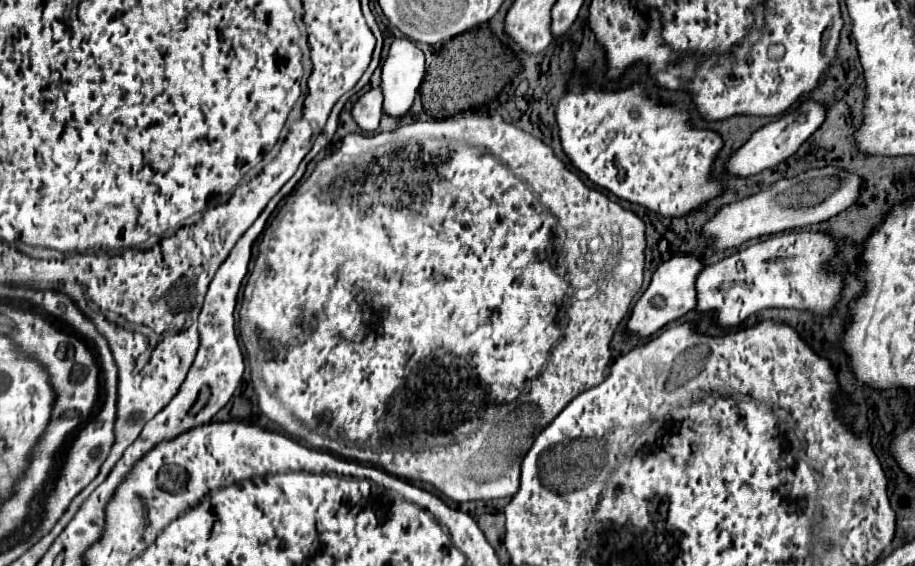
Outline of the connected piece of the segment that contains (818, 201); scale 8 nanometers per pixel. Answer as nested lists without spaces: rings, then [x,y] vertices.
[[[838,165],[810,169],[798,177],[780,179],[768,191],[760,191],[752,197],[746,197],[742,201],[722,207],[722,211],[718,211],[718,215],[704,225],[704,233],[712,237],[714,247],[728,249],[752,237],[772,235],[772,233],[782,233],[796,227],[822,223],[842,213],[846,207],[852,207],[854,203],[858,203],[858,195],[862,187],[864,187],[864,179],[860,175],[846,171]]]

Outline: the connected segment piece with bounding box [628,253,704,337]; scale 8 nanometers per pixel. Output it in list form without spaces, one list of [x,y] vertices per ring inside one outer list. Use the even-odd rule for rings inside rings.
[[[676,253],[672,255],[668,261],[664,261],[656,273],[652,275],[652,281],[648,285],[648,289],[642,293],[642,297],[638,299],[632,317],[628,321],[628,329],[634,335],[640,337],[648,337],[652,333],[656,333],[658,329],[662,329],[666,323],[686,315],[688,311],[692,311],[696,307],[698,301],[698,293],[696,293],[696,277],[700,275],[700,271],[704,269],[704,259],[698,257],[696,253]]]

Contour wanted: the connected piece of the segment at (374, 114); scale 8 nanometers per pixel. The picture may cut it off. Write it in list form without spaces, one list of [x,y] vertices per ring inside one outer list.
[[[372,87],[368,93],[364,93],[358,103],[352,107],[352,117],[360,125],[362,131],[376,131],[380,117],[382,117],[382,87]]]

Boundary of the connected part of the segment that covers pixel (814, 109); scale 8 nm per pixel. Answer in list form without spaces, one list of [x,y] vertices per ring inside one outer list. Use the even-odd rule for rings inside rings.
[[[808,99],[808,101],[802,101],[794,111],[790,111],[788,115],[784,115],[784,117],[780,117],[780,119],[776,119],[776,121],[764,125],[764,127],[760,127],[760,129],[750,137],[750,141],[730,157],[730,161],[728,161],[728,165],[726,165],[728,171],[734,173],[734,175],[748,177],[748,175],[760,173],[760,171],[764,171],[764,169],[768,169],[768,167],[774,167],[774,165],[778,165],[780,161],[788,159],[788,157],[794,155],[794,153],[800,149],[800,145],[802,145],[808,137],[812,137],[814,131],[826,121],[826,111],[828,111],[828,107],[826,107],[826,103],[818,103],[818,101]],[[800,111],[808,111],[808,119],[806,119],[804,123],[798,123],[798,121],[796,121],[796,117],[798,117]]]

